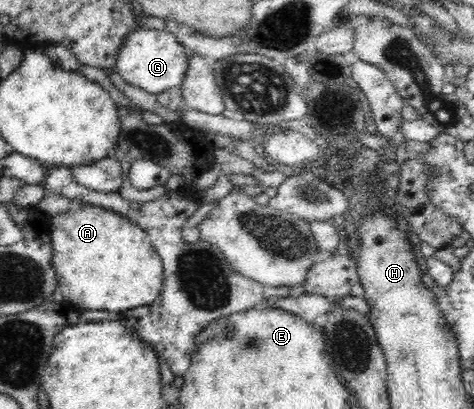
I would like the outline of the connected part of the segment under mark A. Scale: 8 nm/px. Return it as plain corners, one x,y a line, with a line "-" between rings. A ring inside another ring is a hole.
73,205
50,219
51,263
64,300
80,310
127,311
149,305
162,288
163,264
150,235
132,219
96,205

